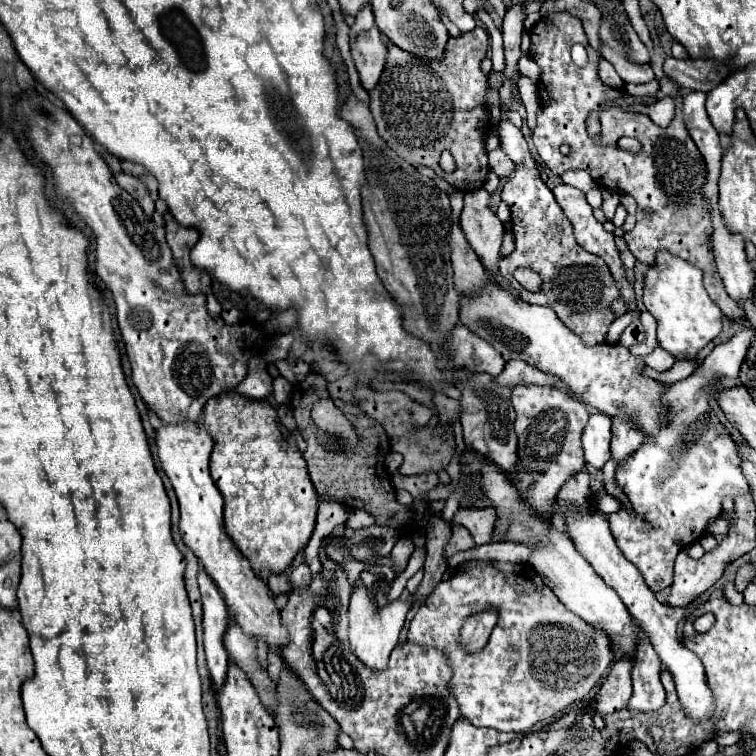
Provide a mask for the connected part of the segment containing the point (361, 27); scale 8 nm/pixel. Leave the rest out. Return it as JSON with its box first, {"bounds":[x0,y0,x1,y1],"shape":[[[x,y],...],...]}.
{"bounds":[349,3,375,41],"shape":[[[369,3],[363,7],[355,18],[354,24],[350,27],[349,38],[353,41],[354,38],[363,31],[368,31],[375,25],[374,15]]]}

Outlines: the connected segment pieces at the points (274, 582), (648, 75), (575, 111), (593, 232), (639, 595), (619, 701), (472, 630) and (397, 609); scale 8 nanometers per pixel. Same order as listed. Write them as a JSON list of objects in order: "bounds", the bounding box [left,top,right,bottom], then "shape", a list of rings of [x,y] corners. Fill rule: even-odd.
[{"bounds":[267,573,291,595],"shape":[[[283,573],[283,575],[271,575],[269,579],[267,579],[267,583],[269,583],[269,589],[277,595],[277,593],[283,593],[283,591],[287,591],[289,589],[289,585],[291,585],[291,581],[289,581],[289,575],[287,573]]]},{"bounds":[601,45,655,85],"shape":[[[601,45],[601,55],[611,61],[611,65],[615,67],[615,71],[619,73],[619,77],[625,81],[625,83],[635,83],[635,85],[641,85],[641,83],[649,83],[655,79],[653,75],[653,69],[651,65],[637,65],[637,63],[631,63],[627,59],[621,59],[613,49],[605,49]]]},{"bounds":[529,11,743,319],"shape":[[[561,11],[551,13],[533,27],[531,31],[531,49],[529,57],[541,67],[539,99],[543,113],[537,115],[537,129],[533,133],[533,143],[539,157],[555,173],[557,169],[585,169],[597,185],[603,183],[605,189],[631,193],[637,201],[637,223],[635,229],[625,233],[629,251],[637,261],[645,265],[655,265],[657,253],[663,249],[675,257],[685,259],[687,263],[699,267],[705,273],[705,289],[713,303],[727,317],[743,319],[743,311],[727,295],[723,281],[715,269],[713,249],[711,249],[711,207],[703,195],[707,183],[707,165],[689,137],[683,119],[681,119],[681,89],[671,79],[661,79],[661,89],[655,101],[671,97],[675,101],[675,117],[669,127],[659,127],[651,121],[649,115],[627,111],[631,103],[639,103],[637,97],[629,95],[623,89],[611,89],[603,85],[597,75],[599,57],[587,43],[583,23],[579,17]],[[581,43],[589,51],[589,63],[579,69],[571,61],[571,45]],[[591,111],[599,111],[601,121],[601,139],[591,139],[585,131],[585,119]],[[619,137],[635,137],[643,149],[637,155],[629,151],[619,151],[615,141]],[[567,143],[571,153],[565,157],[559,153],[559,145]]]},{"bounds":[551,183,635,311],"shape":[[[565,183],[555,185],[551,191],[553,191],[553,195],[555,195],[559,207],[563,209],[565,217],[571,221],[571,225],[573,225],[573,229],[575,229],[575,239],[577,239],[577,243],[579,243],[583,249],[587,249],[589,253],[599,255],[599,257],[609,265],[611,273],[615,273],[615,279],[619,279],[619,283],[621,283],[621,297],[623,297],[625,301],[629,301],[629,311],[635,309],[633,287],[625,281],[625,275],[623,275],[623,263],[621,263],[621,259],[619,259],[619,251],[617,251],[617,247],[615,247],[615,241],[613,241],[615,235],[609,233],[609,231],[605,231],[605,227],[593,217],[593,209],[591,209],[591,205],[587,203],[583,191],[575,189],[575,187],[571,187],[571,185],[565,185]]]},{"bounds":[567,507,715,723],"shape":[[[571,507],[571,509],[567,509],[567,527],[569,527],[569,537],[573,539],[575,549],[579,553],[583,553],[583,557],[587,557],[587,561],[591,563],[595,573],[609,587],[613,587],[617,591],[621,601],[627,605],[629,613],[635,617],[637,625],[645,631],[653,649],[659,653],[661,663],[673,675],[675,691],[677,691],[677,697],[679,697],[679,703],[681,703],[685,715],[693,723],[709,721],[715,713],[715,697],[713,697],[713,691],[707,683],[705,667],[699,661],[699,657],[693,651],[689,651],[681,643],[681,639],[677,637],[677,623],[683,621],[689,615],[689,607],[667,607],[667,605],[663,605],[655,599],[655,593],[645,585],[639,569],[631,561],[627,561],[623,557],[623,553],[619,551],[611,531],[609,531],[609,521],[603,519],[601,515],[597,515],[597,513],[577,513]]]},{"bounds":[593,661,631,717],"shape":[[[615,661],[611,673],[607,675],[605,683],[601,685],[593,701],[593,711],[601,717],[611,715],[623,709],[629,697],[631,697],[631,665],[627,665],[627,661]]]},{"bounds":[459,607,499,655],"shape":[[[495,607],[485,609],[481,613],[475,613],[475,615],[469,615],[463,621],[461,631],[459,631],[461,649],[469,655],[479,653],[487,645],[489,635],[491,635],[493,627],[497,625],[497,619],[499,619],[499,613]]]},{"bounds":[347,581,411,673],"shape":[[[359,581],[357,589],[351,595],[349,613],[347,613],[349,615],[349,647],[357,655],[357,659],[363,661],[363,665],[369,671],[379,673],[379,671],[385,671],[387,669],[389,655],[391,655],[391,651],[397,645],[397,639],[399,639],[399,633],[403,629],[405,615],[407,615],[409,607],[411,607],[411,603],[397,599],[397,601],[393,601],[393,603],[389,603],[383,609],[377,611],[377,605],[371,603],[371,599],[367,595],[367,589]]]}]

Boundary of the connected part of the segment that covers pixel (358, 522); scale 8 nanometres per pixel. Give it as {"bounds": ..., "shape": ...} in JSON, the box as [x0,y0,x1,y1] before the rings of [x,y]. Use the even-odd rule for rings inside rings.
{"bounds":[345,509,375,529],"shape":[[[353,509],[353,511],[349,513],[349,519],[347,519],[345,523],[351,525],[353,529],[363,529],[363,527],[367,527],[367,525],[373,525],[375,521],[373,521],[373,517],[371,517],[369,513],[365,513],[365,511],[361,511],[361,509],[359,509],[359,511]]]}

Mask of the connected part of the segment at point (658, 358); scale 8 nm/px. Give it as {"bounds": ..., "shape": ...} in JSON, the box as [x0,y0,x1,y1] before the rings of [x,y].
{"bounds":[645,345,673,371],"shape":[[[657,345],[649,355],[645,355],[645,361],[655,371],[669,371],[673,367],[673,357],[667,351],[663,351],[661,345]]]}

